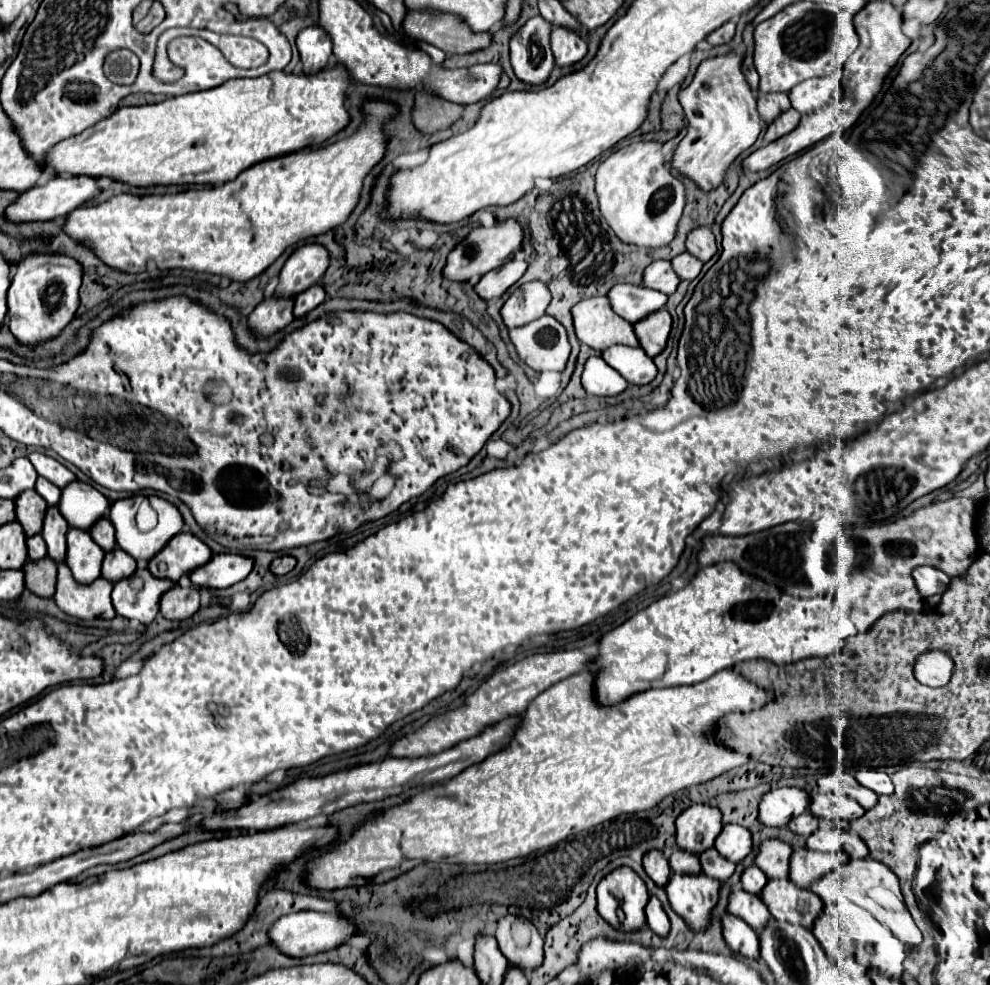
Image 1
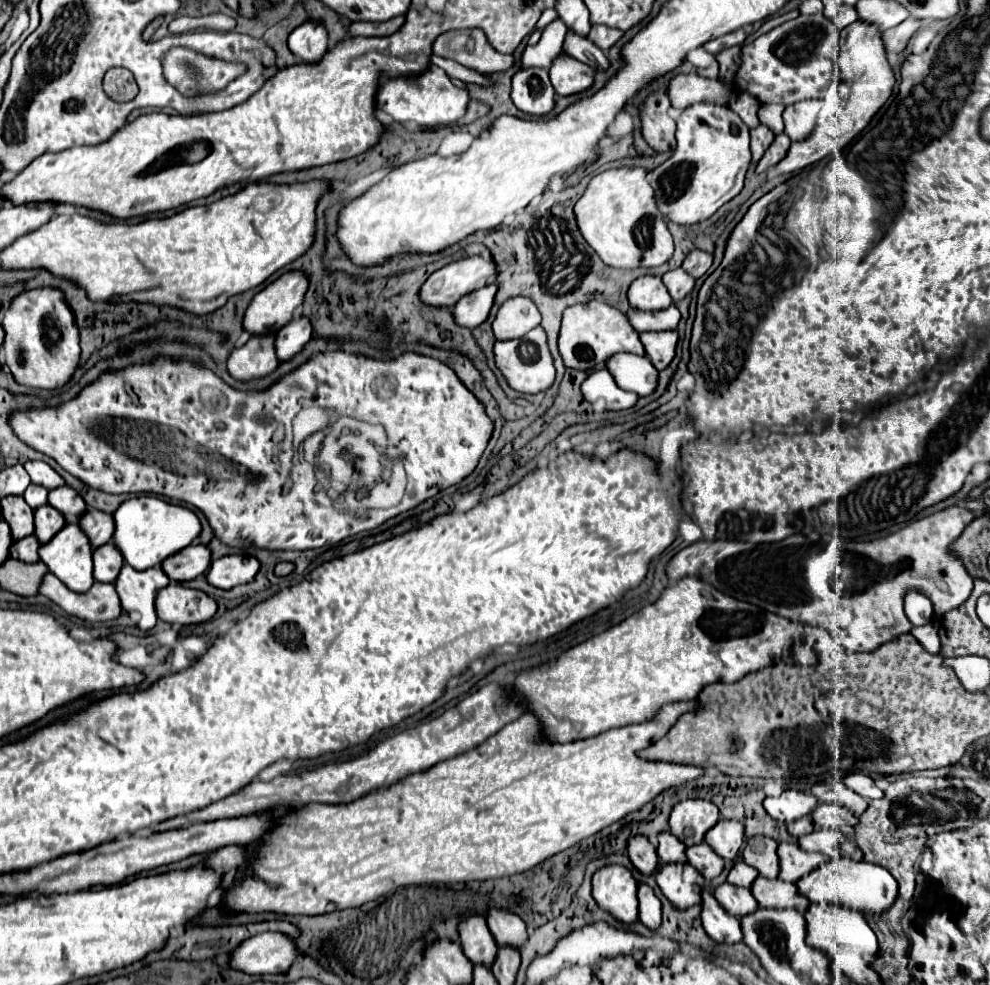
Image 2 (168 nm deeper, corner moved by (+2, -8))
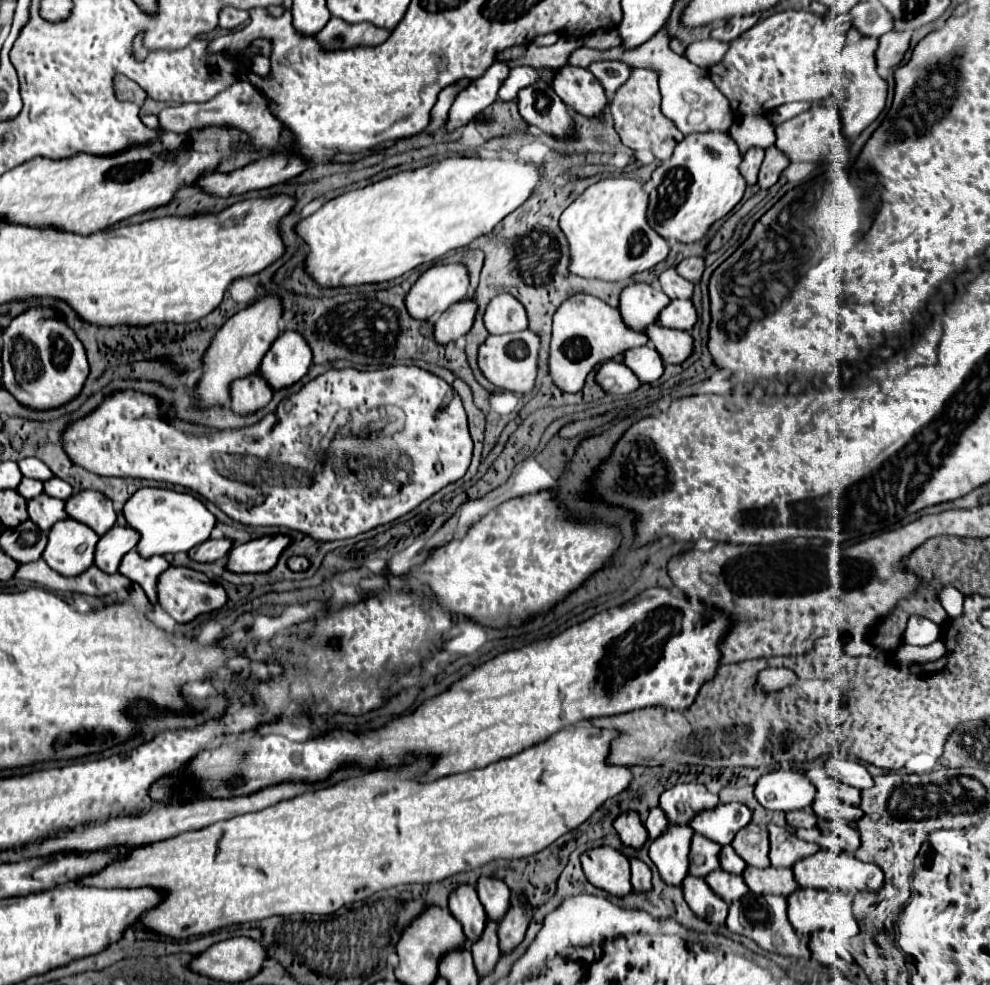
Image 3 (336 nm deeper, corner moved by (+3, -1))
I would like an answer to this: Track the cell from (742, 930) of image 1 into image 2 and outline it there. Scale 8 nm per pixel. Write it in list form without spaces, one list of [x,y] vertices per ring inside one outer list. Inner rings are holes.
[[[703,891],[703,911],[701,921],[707,931],[707,935],[717,943],[739,943],[743,939],[743,933],[739,929],[739,919],[729,915],[709,891]]]

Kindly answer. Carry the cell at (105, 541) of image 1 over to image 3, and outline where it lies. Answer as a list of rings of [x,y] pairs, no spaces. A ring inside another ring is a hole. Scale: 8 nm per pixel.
[[[84,490],[68,498],[66,512],[70,518],[90,526],[98,536],[104,536],[116,522],[116,512],[110,498],[94,490]]]

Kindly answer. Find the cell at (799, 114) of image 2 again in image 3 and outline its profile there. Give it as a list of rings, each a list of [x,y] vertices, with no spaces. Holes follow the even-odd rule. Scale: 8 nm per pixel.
[[[820,104],[780,124],[776,128],[776,146],[788,154],[790,162],[848,162],[848,140],[842,136],[838,114]]]

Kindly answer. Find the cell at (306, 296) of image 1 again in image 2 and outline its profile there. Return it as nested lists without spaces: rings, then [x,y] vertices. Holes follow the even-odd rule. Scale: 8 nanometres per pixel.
[[[305,317],[295,319],[289,325],[285,325],[283,329],[279,329],[279,333],[275,337],[277,361],[285,363],[285,361],[293,359],[299,351],[305,349],[309,339],[311,339],[311,323]]]

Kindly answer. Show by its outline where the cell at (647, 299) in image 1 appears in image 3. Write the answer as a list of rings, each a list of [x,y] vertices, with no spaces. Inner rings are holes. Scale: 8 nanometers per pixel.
[[[672,300],[662,314],[658,314],[658,324],[666,328],[690,330],[696,322],[696,310],[690,300]]]

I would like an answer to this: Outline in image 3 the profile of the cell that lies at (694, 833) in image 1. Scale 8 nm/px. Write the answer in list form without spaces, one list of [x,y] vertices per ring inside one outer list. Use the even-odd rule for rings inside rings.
[[[676,784],[660,796],[660,808],[670,824],[678,826],[688,826],[698,812],[714,806],[718,806],[718,796],[710,794],[704,784]]]

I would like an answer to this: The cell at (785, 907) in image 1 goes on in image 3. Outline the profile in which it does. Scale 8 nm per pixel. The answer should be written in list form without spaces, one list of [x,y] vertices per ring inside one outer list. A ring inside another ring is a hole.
[[[748,866],[742,874],[742,878],[746,880],[748,888],[754,892],[754,894],[778,894],[778,896],[784,896],[788,898],[794,890],[798,890],[798,882],[794,880],[794,874],[792,870],[788,868],[764,868],[764,870],[758,870],[758,868],[752,868]]]

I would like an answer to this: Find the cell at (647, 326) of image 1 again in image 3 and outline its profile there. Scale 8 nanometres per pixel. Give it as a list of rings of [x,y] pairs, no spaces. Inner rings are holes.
[[[648,326],[646,336],[654,342],[654,348],[662,356],[664,364],[680,364],[692,352],[692,336],[684,330],[672,330],[664,326]]]

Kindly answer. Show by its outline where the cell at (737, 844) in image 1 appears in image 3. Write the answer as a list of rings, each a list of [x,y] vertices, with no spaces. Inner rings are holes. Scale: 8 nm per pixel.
[[[732,802],[732,804],[718,804],[712,810],[704,810],[696,814],[696,818],[690,822],[690,828],[718,842],[720,846],[728,846],[732,844],[738,830],[744,828],[750,820],[752,820],[752,812],[744,804]]]

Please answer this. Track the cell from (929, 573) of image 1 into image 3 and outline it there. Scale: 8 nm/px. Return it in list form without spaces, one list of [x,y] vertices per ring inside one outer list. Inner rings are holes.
[[[910,616],[908,626],[904,630],[904,636],[902,636],[902,642],[922,646],[922,644],[938,640],[938,636],[940,636],[938,624],[930,622],[928,618],[922,618],[922,616]]]

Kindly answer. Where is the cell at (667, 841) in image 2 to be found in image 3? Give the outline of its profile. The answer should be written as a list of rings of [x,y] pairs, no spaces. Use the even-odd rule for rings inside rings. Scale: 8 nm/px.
[[[652,808],[650,810],[648,822],[646,822],[646,830],[648,830],[650,840],[662,836],[662,832],[668,830],[668,818],[666,818],[666,814],[660,808]]]

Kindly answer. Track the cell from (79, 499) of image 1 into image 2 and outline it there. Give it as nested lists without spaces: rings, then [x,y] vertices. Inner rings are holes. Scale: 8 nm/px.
[[[69,485],[51,489],[49,491],[49,505],[59,509],[65,517],[79,517],[87,509],[83,497],[79,497],[79,493],[75,493],[75,489],[71,489]]]

